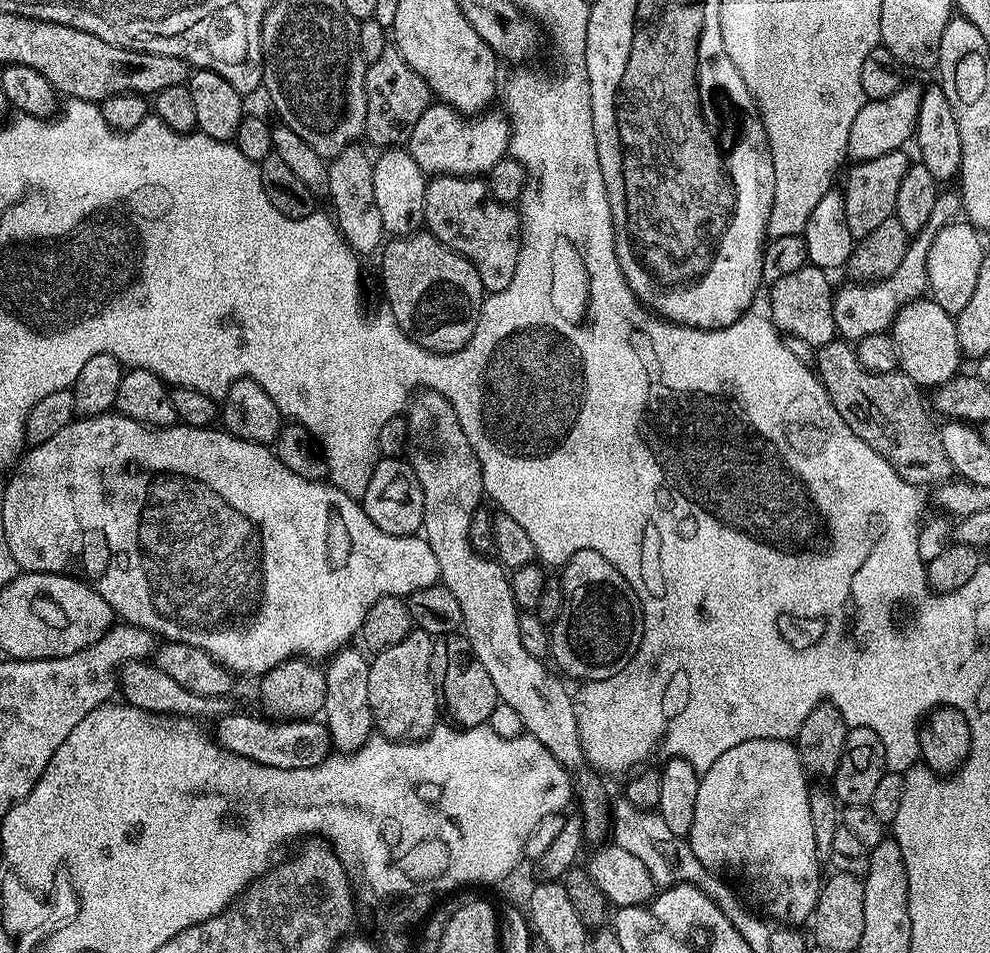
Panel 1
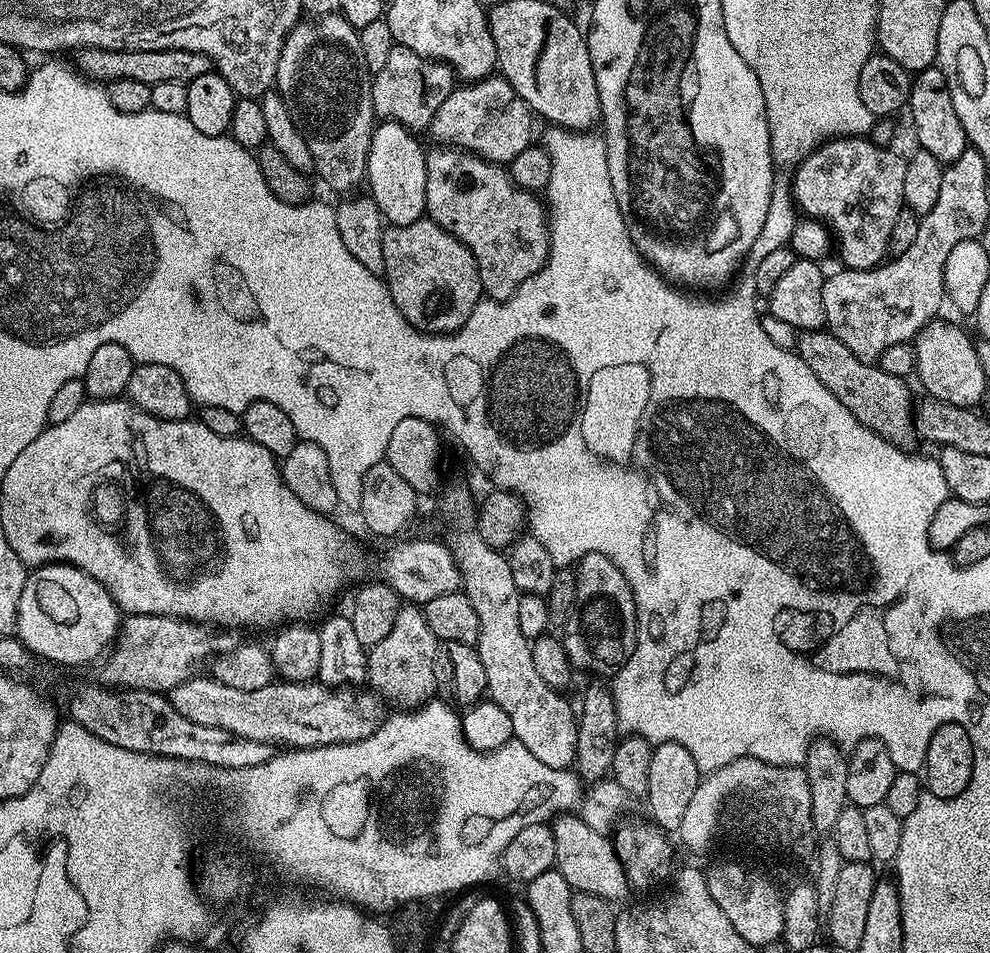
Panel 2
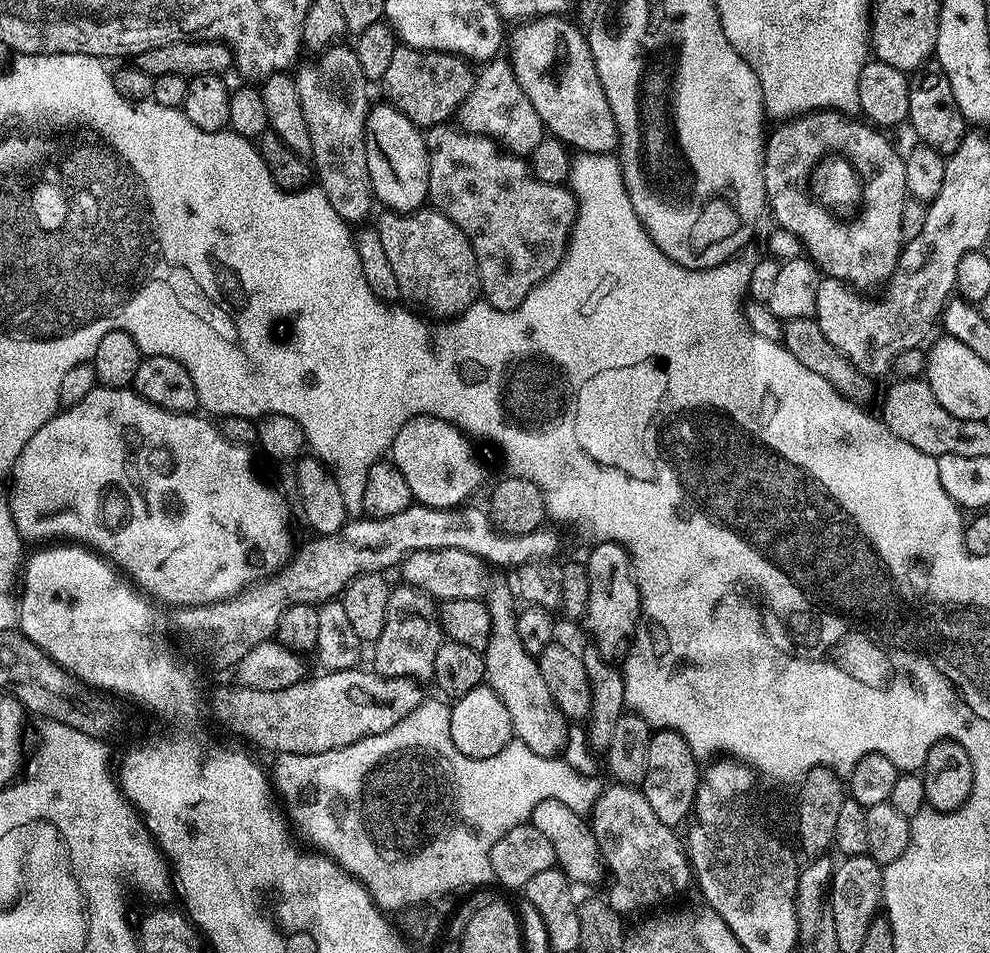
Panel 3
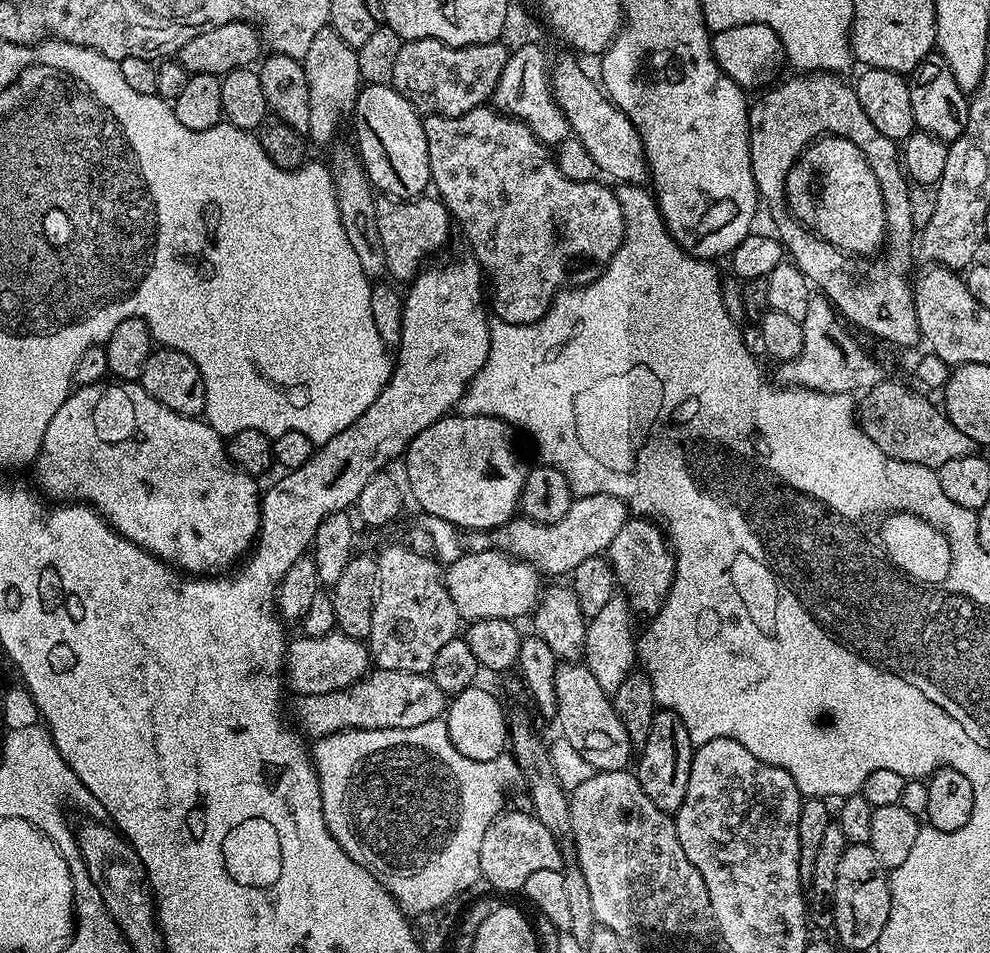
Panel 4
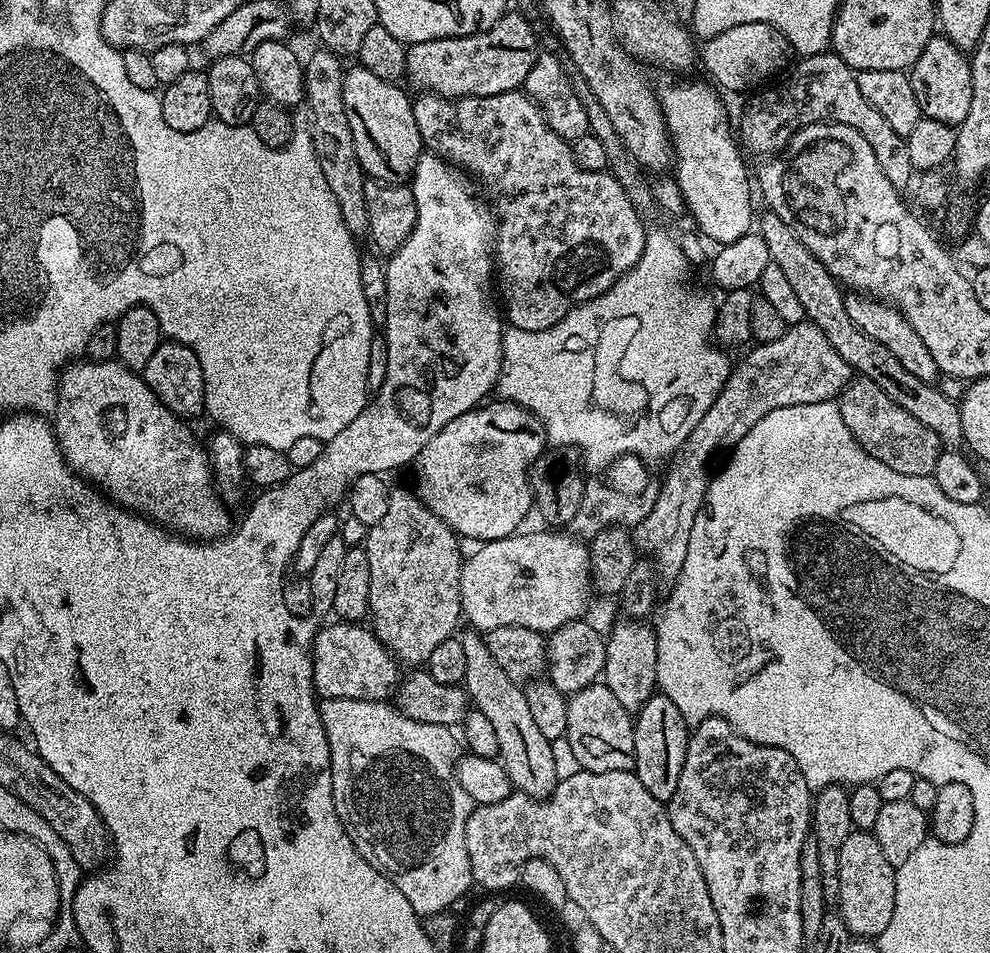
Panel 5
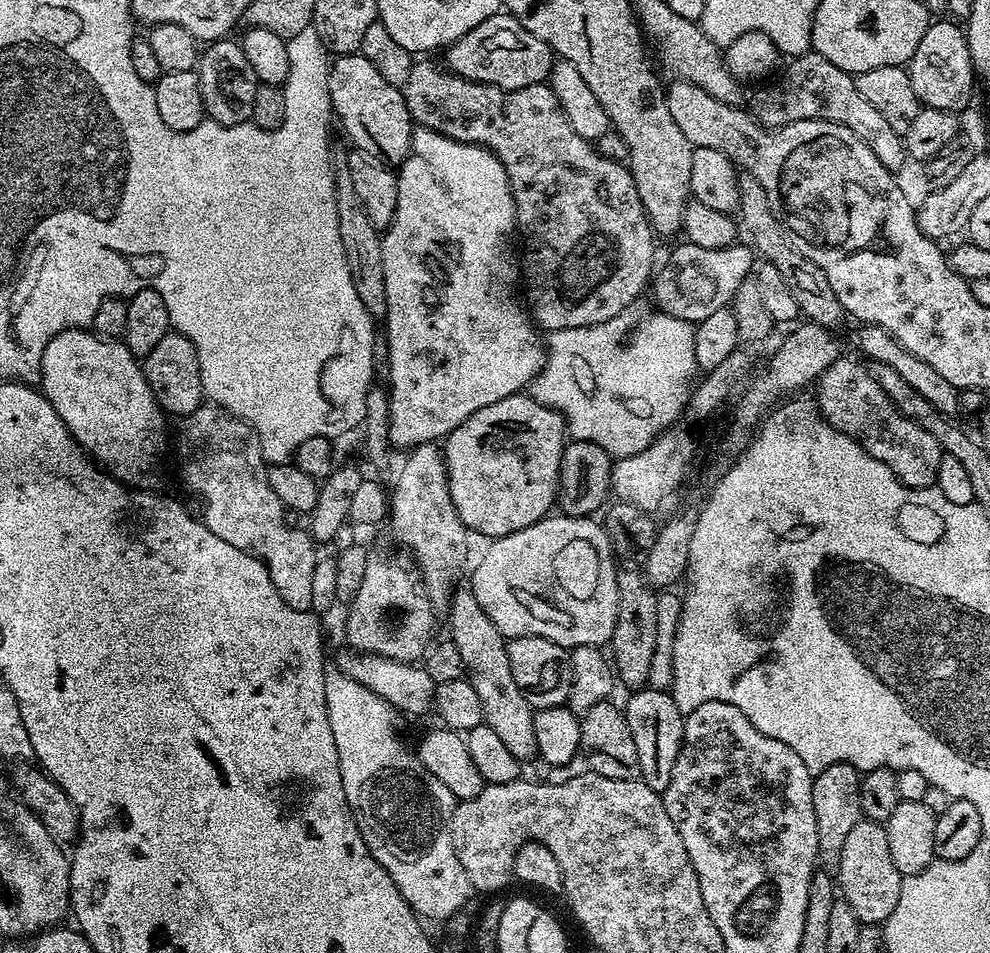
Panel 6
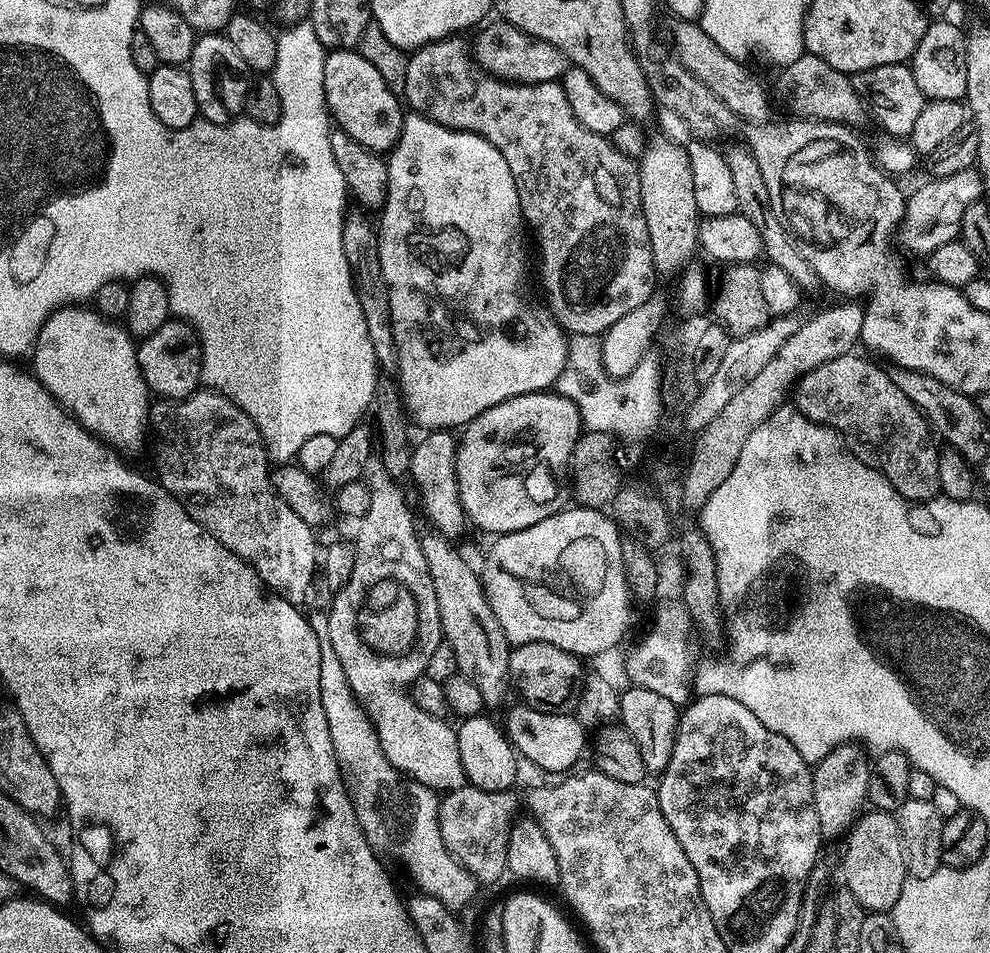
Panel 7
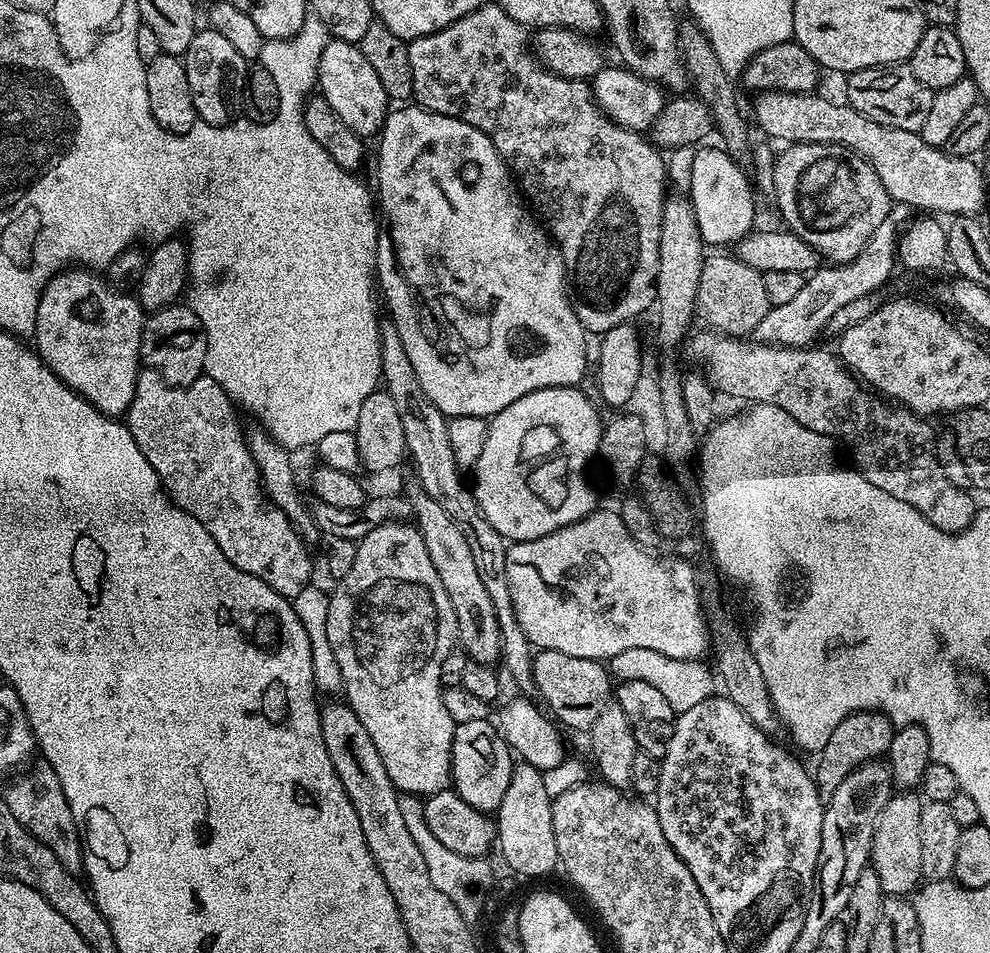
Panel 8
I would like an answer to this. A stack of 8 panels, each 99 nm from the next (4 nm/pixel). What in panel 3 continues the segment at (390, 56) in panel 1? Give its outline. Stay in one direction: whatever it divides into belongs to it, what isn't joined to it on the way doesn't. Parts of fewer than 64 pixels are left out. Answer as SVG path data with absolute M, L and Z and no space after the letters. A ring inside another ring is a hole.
M397 46L382 81L388 95L385 96L387 103L406 114L406 118L421 130L430 129L435 124L447 124L459 113L476 85L478 76L471 67L473 65L465 57L452 52L425 52L422 48Z

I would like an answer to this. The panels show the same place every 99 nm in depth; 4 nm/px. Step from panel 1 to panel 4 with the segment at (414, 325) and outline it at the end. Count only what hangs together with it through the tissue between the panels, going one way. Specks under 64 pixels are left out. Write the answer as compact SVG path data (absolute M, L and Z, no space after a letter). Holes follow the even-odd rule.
M425 194L410 200L380 198L376 201L378 210L378 234L382 250L386 254L387 275L396 280L408 282L421 271L424 259L436 252L448 240L448 231L454 228L446 206L435 195Z

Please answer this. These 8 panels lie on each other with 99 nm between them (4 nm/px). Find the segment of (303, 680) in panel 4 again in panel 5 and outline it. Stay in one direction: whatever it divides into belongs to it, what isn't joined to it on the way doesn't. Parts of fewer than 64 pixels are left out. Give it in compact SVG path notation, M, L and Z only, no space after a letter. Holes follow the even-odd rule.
M356 622L335 623L325 628L323 625L312 643L312 678L317 697L321 701L387 701L402 679L402 668L396 657L376 637L371 627Z

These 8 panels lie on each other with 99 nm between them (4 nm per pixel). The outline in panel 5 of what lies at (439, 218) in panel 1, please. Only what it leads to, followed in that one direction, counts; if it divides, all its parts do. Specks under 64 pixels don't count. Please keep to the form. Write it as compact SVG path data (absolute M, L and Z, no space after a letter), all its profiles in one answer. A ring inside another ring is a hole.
M517 90L489 96L463 96L457 100L448 100L433 92L420 92L417 97L412 100L412 109L414 110L414 122L418 125L421 145L429 153L441 156L461 173L469 172L484 187L483 195L494 205L494 212L498 217L494 241L494 268L498 273L498 292L502 297L502 312L511 327L531 332L550 330L550 326L562 322L562 318L566 318L566 314L570 314L572 308L579 308L581 304L606 294L606 290L610 290L614 286L614 282L626 275L638 262L638 258L642 258L646 224L626 198L625 191L607 170L603 172L582 170L582 166L578 166L578 162L574 162L571 143L558 138L558 134L554 134L554 130L550 130L540 107L523 91Z

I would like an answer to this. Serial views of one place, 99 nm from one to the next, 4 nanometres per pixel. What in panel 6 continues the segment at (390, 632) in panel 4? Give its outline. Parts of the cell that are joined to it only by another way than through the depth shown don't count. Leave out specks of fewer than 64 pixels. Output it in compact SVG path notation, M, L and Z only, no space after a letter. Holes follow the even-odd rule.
M439 443L417 444L407 453L404 465L396 476L396 485L390 488L390 503L386 515L392 523L392 536L404 548L412 551L415 567L422 587L433 609L444 610L449 605L456 579L468 560L468 536L470 530L462 522L454 502L450 498L448 471Z

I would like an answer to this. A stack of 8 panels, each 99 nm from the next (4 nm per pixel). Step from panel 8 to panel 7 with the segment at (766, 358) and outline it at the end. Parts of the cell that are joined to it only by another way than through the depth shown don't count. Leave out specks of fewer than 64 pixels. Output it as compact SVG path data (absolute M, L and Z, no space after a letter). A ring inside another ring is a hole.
M849 354L842 358L834 358L834 362L822 362L814 370L810 370L794 385L794 406L807 420L821 424L823 428L831 428L833 432L843 438L844 445L854 453L866 466L875 472L880 472L902 494L902 498L913 502L923 502L937 499L941 495L938 482L938 458L940 452L936 448L937 441L934 433L924 415L894 386L891 375L883 372L875 359L867 355L856 356Z

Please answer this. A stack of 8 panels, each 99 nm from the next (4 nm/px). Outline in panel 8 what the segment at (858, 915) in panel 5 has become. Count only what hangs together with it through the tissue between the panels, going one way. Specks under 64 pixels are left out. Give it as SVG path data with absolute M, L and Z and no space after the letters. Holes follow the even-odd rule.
M900 790L888 799L882 814L878 814L870 867L878 874L878 882L882 882L882 890L887 895L907 897L915 893L921 883L923 809L921 797L915 791Z

